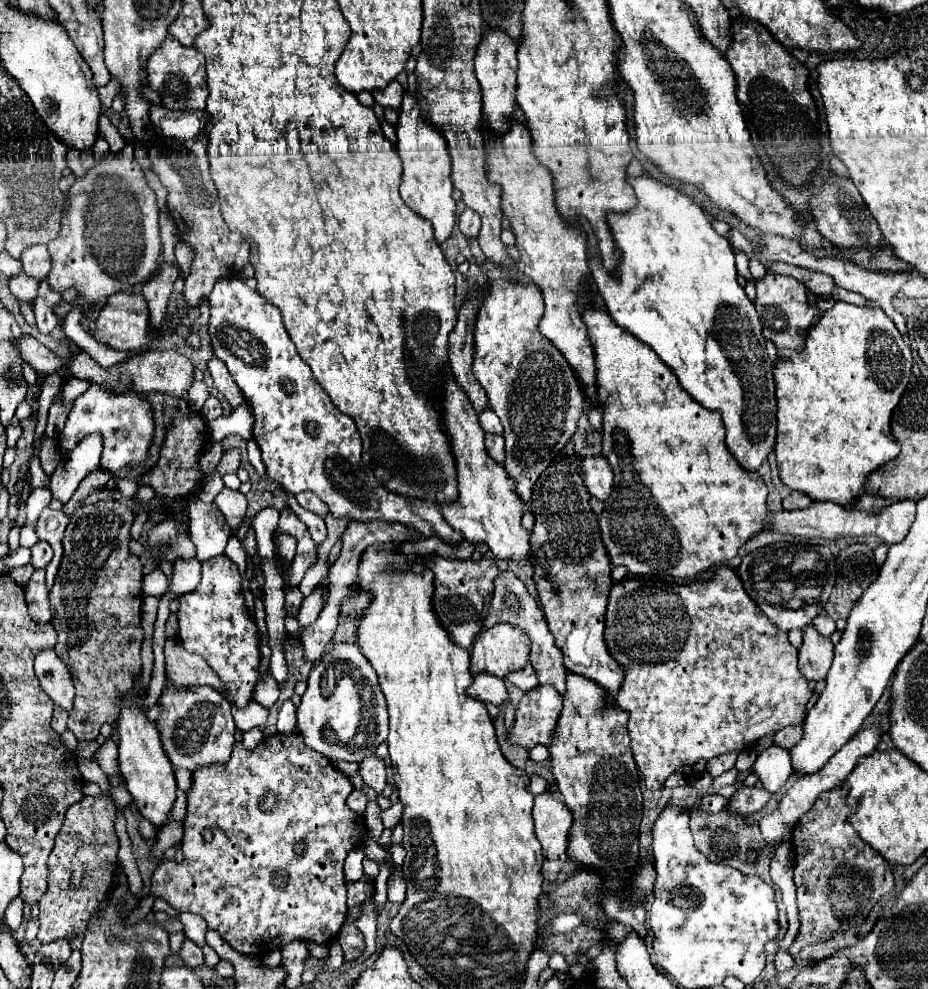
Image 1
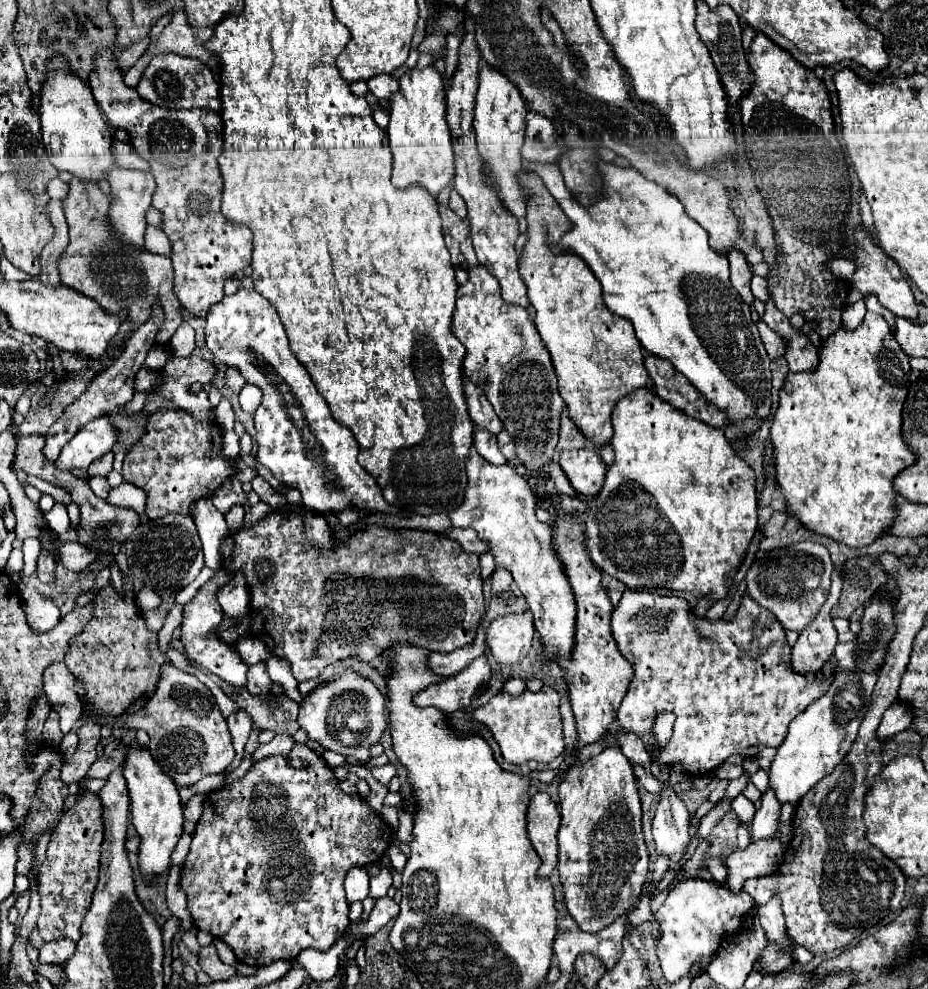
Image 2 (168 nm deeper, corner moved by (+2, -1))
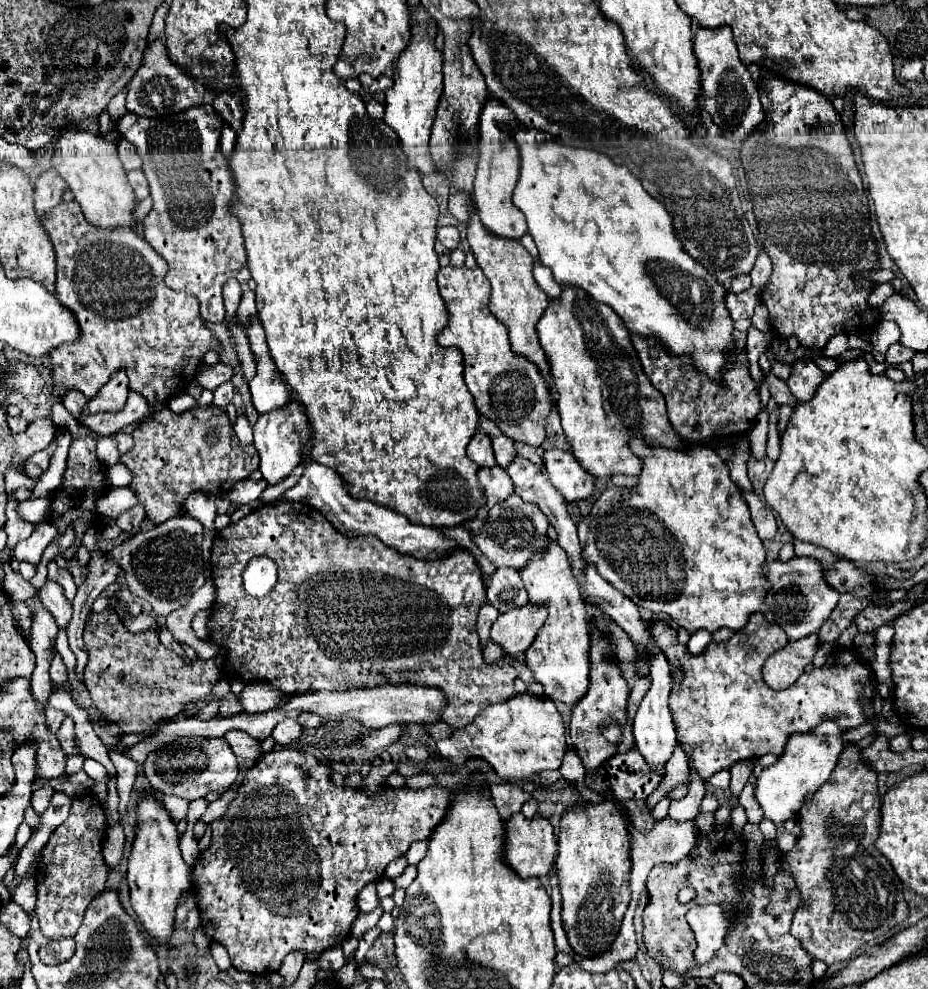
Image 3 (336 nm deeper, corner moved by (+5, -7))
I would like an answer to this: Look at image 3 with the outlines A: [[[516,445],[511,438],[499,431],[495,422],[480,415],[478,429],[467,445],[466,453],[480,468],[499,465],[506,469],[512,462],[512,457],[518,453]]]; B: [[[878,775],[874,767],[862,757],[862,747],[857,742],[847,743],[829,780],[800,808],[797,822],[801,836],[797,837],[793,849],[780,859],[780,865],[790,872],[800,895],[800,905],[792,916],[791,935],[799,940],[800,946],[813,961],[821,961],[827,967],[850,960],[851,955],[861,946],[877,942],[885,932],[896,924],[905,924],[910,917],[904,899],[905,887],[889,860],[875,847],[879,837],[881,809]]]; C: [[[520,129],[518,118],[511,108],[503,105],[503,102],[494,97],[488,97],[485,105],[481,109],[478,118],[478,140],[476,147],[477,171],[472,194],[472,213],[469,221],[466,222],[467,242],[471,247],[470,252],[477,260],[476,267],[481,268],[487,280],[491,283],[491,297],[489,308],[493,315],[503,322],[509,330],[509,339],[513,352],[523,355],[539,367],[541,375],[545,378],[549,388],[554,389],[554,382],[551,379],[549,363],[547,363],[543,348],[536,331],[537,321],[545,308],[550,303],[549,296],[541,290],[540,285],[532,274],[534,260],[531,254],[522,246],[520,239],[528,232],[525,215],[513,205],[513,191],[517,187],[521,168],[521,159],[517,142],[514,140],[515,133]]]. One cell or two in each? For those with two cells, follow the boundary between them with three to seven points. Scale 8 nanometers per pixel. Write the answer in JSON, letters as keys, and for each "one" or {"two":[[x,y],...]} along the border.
{"A":{"two":[[478,429],[482,429],[490,439],[494,459],[497,464]]},"B":"one","C":{"two":[[473,206],[478,211],[478,218],[488,229],[497,235],[519,240]]}}

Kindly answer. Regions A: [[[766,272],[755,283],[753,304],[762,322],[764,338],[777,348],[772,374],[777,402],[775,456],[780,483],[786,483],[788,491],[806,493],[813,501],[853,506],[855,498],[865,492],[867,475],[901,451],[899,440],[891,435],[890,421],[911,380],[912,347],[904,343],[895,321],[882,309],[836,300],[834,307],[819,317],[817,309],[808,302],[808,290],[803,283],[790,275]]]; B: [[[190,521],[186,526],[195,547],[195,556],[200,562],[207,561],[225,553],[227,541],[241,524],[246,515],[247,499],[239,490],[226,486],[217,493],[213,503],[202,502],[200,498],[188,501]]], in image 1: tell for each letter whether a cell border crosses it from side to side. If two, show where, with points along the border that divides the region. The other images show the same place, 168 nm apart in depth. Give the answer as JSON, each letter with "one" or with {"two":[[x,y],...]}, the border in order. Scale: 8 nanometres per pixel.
{"A":{"two":[[817,315],[805,332],[801,348],[790,349],[783,347],[777,350]]},"B":{"two":[[213,501],[213,504],[223,515],[232,532]]}}

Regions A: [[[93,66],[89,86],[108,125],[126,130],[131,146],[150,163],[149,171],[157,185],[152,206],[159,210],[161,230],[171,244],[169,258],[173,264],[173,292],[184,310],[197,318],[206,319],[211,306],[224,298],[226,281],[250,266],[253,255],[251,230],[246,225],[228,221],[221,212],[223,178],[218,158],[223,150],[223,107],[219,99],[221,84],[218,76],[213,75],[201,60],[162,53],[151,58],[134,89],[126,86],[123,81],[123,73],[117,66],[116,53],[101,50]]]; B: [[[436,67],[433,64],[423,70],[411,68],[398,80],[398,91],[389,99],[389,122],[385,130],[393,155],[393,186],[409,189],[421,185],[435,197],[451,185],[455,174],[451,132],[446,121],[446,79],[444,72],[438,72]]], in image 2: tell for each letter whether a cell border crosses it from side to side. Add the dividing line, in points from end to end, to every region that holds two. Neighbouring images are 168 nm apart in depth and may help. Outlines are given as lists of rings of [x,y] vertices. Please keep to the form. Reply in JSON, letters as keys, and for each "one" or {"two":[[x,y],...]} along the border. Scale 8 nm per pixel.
{"A":{"two":[[136,89],[140,98],[163,108],[209,108],[220,113]]},"B":"one"}

